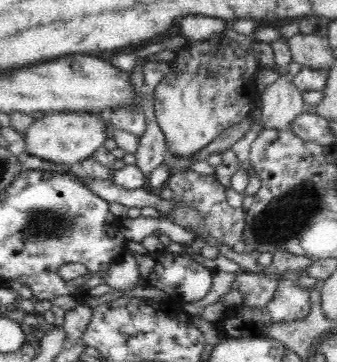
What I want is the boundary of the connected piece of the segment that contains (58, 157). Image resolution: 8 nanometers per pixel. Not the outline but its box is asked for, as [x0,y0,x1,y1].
[24,112,107,167]

